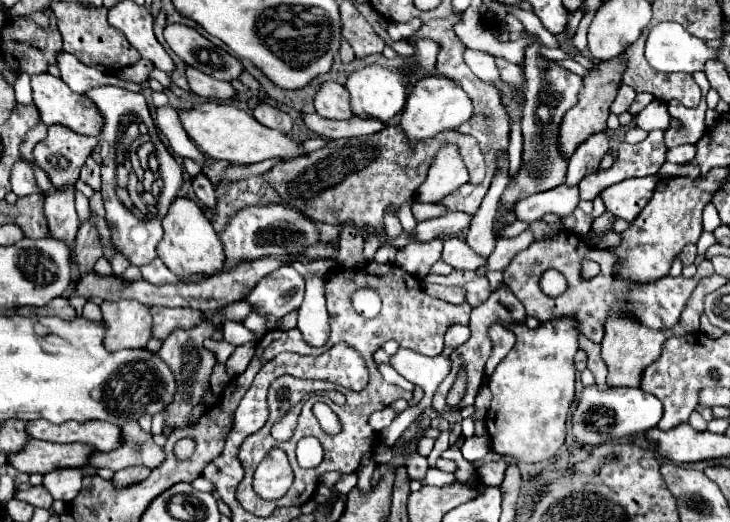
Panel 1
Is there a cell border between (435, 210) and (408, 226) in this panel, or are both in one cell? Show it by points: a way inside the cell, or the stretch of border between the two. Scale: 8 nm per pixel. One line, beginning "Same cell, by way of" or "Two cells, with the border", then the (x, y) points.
Two cells, with the border (414, 201), (414, 204), (412, 205), (412, 213), (415, 217), (415, 220), (418, 223)

